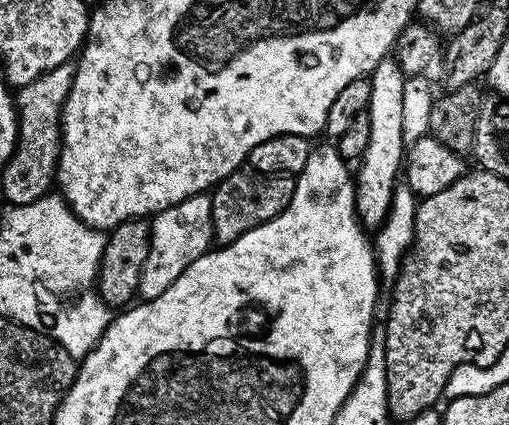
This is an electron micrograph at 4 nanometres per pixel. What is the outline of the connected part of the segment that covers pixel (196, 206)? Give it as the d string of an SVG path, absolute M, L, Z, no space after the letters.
M210 195L191 196L154 213L150 226L149 258L145 258L145 266L141 266L138 291L143 300L152 300L157 298L157 294L165 294L165 290L169 290L169 286L173 286L173 282L181 278L183 271L193 262L197 262L197 258L204 256L212 247L215 231Z

